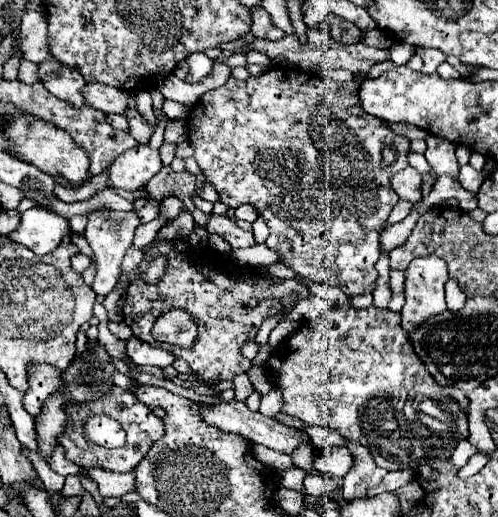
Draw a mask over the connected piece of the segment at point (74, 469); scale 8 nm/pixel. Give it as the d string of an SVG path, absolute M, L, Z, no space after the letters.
M58 446L58 448L54 450L54 456L48 460L48 464L50 464L50 468L52 468L56 474L60 474L60 476L64 476L64 478L66 478L68 474L78 476L78 474L82 472L80 466L76 466L74 462L70 462L70 460L64 458L64 448L62 448L62 446Z

